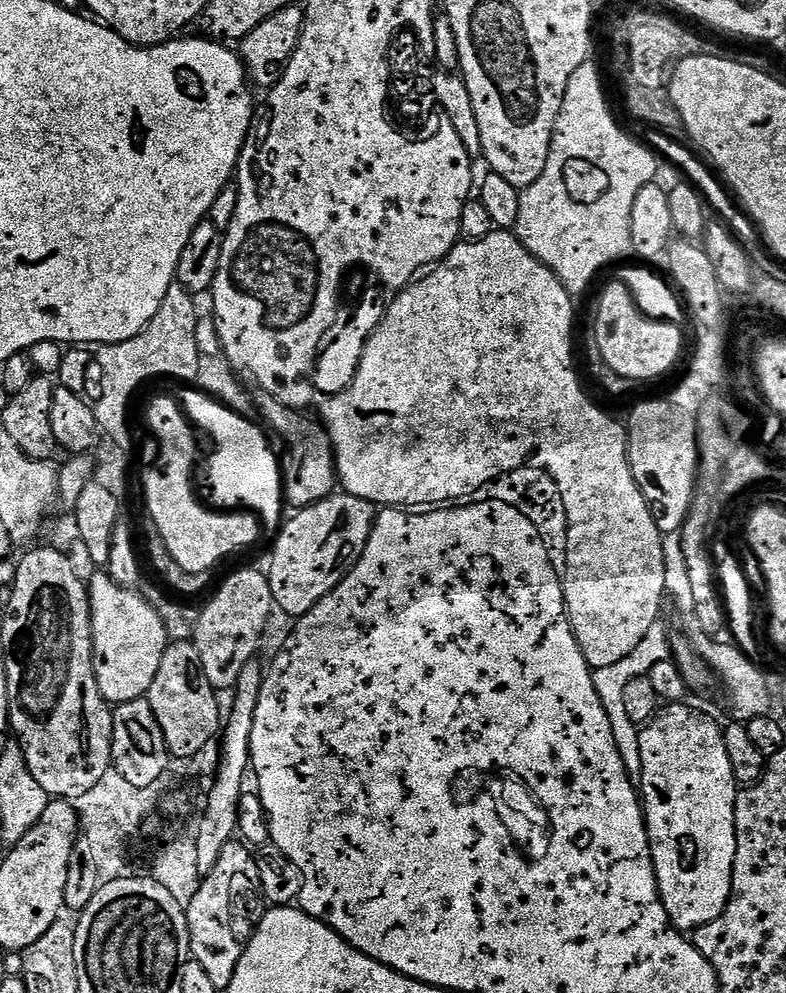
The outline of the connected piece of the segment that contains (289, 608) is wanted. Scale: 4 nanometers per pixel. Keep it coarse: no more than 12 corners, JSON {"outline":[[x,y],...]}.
{"outline":[[333,494],[276,540],[275,607],[299,618],[337,588],[372,537],[374,508]]}

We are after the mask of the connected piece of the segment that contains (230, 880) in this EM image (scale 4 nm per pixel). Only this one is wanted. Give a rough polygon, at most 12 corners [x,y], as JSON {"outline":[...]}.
{"outline":[[221,850],[188,908],[207,972],[235,969],[264,918],[256,860]]}

